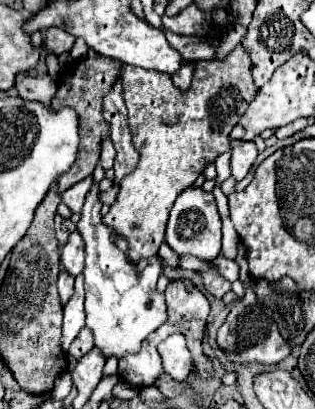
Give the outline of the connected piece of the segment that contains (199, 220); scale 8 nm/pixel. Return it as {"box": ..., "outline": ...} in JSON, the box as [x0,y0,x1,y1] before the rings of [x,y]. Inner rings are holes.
{"box":[165,186,221,262],"outline":[[[193,186],[183,190],[179,198],[175,200],[173,210],[169,212],[165,236],[167,236],[165,242],[179,256],[195,256],[205,262],[215,260],[221,252],[221,218],[219,218],[213,194],[203,192],[201,188],[193,188]]]}

